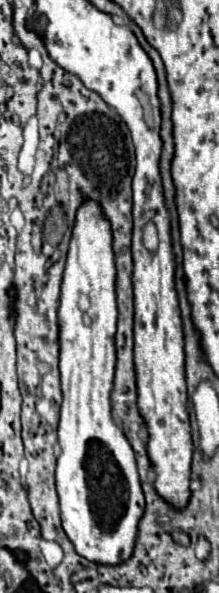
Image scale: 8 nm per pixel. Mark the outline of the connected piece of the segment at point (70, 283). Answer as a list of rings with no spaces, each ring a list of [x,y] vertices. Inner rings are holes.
[[[85,198],[81,202],[81,206],[77,208],[75,214],[75,226],[71,230],[71,240],[69,240],[69,250],[67,250],[67,262],[65,262],[65,270],[63,270],[63,282],[61,282],[61,300],[59,300],[59,372],[61,372],[61,390],[63,390],[63,404],[61,404],[61,420],[59,420],[59,446],[61,452],[57,456],[57,472],[55,472],[55,480],[57,480],[57,494],[59,494],[59,510],[61,510],[61,524],[63,530],[67,534],[67,538],[71,540],[71,544],[75,546],[75,552],[79,556],[83,556],[89,562],[97,562],[97,564],[105,564],[105,566],[115,566],[125,562],[131,554],[133,554],[133,546],[137,540],[137,526],[139,520],[143,516],[145,510],[145,498],[143,498],[143,490],[139,484],[139,474],[137,474],[137,464],[135,464],[135,456],[133,456],[133,448],[127,442],[125,434],[121,432],[121,428],[115,424],[113,416],[111,416],[111,390],[113,390],[113,372],[115,372],[115,330],[117,330],[117,302],[115,302],[115,254],[113,254],[113,234],[111,234],[111,226],[109,220],[101,214],[101,206],[91,200]]]

